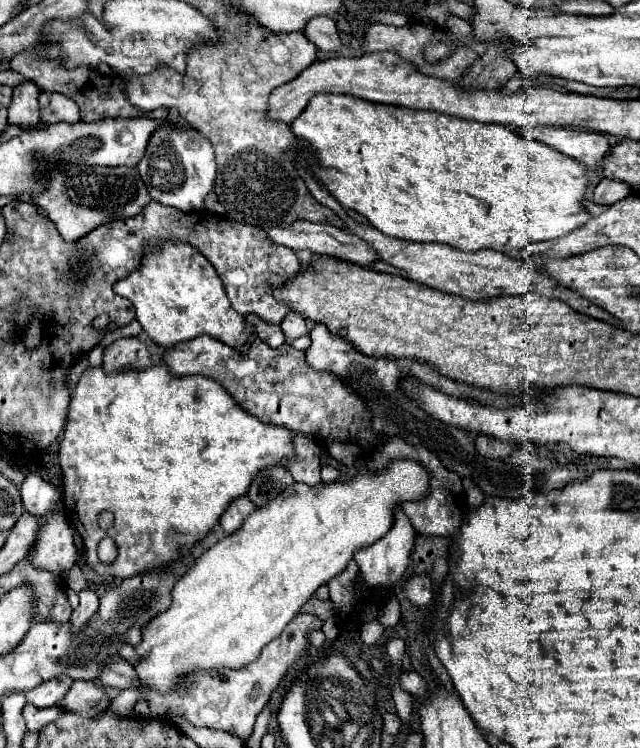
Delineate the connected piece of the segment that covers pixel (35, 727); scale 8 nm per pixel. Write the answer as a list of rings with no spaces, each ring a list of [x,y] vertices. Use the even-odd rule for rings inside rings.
[[[26,704],[22,714],[24,714],[26,730],[28,732],[40,732],[46,724],[54,722],[58,718],[58,714],[64,714],[64,712],[58,712],[56,706],[52,706],[52,708],[34,708],[32,704]]]

